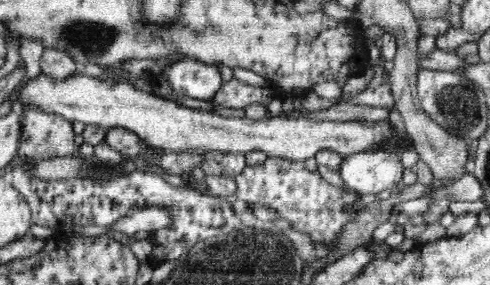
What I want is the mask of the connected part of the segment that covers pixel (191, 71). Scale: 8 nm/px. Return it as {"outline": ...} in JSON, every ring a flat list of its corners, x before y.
{"outline":[[193,58,168,66,159,78,168,80,176,95,205,102,210,102,223,85,218,67]]}

